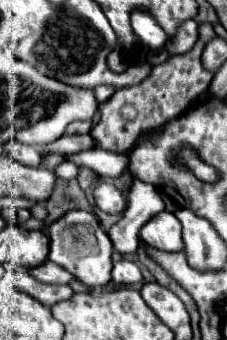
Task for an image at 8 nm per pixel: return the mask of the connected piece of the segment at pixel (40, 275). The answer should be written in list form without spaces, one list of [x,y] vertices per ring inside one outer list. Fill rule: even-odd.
[[[46,261],[44,265],[30,269],[30,273],[44,283],[72,283],[76,279],[74,275],[70,275],[66,269],[62,269],[60,265],[52,261]]]

